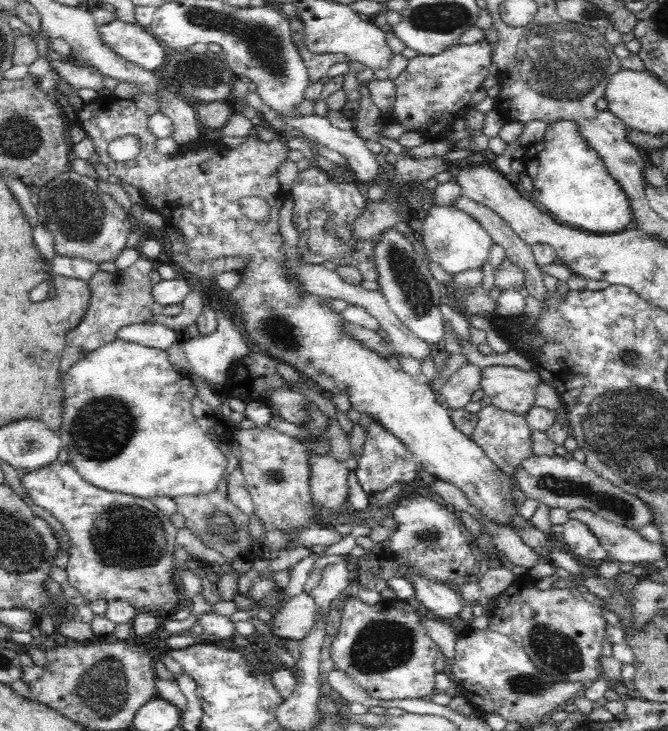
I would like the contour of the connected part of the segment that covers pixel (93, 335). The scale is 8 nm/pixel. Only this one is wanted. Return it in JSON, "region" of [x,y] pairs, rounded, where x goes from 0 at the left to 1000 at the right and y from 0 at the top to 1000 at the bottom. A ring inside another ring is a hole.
{"region":[[[210,353],[186,369],[175,369],[169,373],[147,371],[133,383],[136,394],[136,413],[129,430],[123,432],[120,443],[99,460],[99,479],[93,487],[93,509],[99,509],[109,498],[120,494],[141,477],[150,476],[154,471],[174,462],[174,454],[195,443],[210,440],[228,440],[231,435],[226,424],[232,413],[226,405],[228,386],[225,372],[232,369],[235,360],[229,354]]]}

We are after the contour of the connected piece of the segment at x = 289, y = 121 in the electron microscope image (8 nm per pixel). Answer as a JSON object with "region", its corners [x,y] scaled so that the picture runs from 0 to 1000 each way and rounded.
{"region":[[[419,159],[419,167],[425,172],[446,175],[461,187],[485,200],[506,208],[521,220],[522,237],[537,253],[564,249],[569,245],[569,224],[549,201],[545,190],[539,189],[530,179],[506,176],[491,166],[491,160],[482,159],[449,159],[431,160]]]}

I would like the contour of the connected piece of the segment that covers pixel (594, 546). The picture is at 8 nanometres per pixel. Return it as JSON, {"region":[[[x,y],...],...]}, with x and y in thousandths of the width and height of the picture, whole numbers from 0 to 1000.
{"region":[[[852,710],[846,717],[844,728],[838,736],[844,737],[850,752],[861,763],[880,766],[913,766],[913,758],[898,746],[895,736],[883,726],[883,722],[868,711]]]}

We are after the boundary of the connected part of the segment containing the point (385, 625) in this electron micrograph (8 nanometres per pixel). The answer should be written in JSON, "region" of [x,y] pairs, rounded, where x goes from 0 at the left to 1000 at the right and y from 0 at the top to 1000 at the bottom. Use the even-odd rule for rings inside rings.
{"region":[[[524,817],[513,829],[510,855],[496,884],[496,902],[503,915],[518,919],[560,955],[638,956],[638,952],[650,947],[650,927],[660,902],[656,881],[638,865],[629,852],[629,843],[608,821],[572,819],[561,828],[551,828],[536,817]]]}

